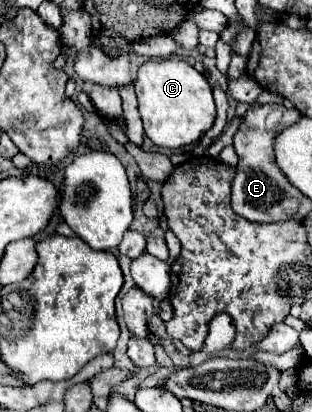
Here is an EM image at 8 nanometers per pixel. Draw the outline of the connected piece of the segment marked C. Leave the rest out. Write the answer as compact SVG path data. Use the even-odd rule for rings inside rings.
M148 60L138 68L138 76L134 80L134 88L136 88L136 96L138 96L138 108L140 108L140 116L144 122L144 134L160 148L170 148L170 150L180 150L186 144L198 142L214 124L216 118L216 104L212 98L212 88L208 84L208 80L194 70L192 64L184 62L184 60Z

